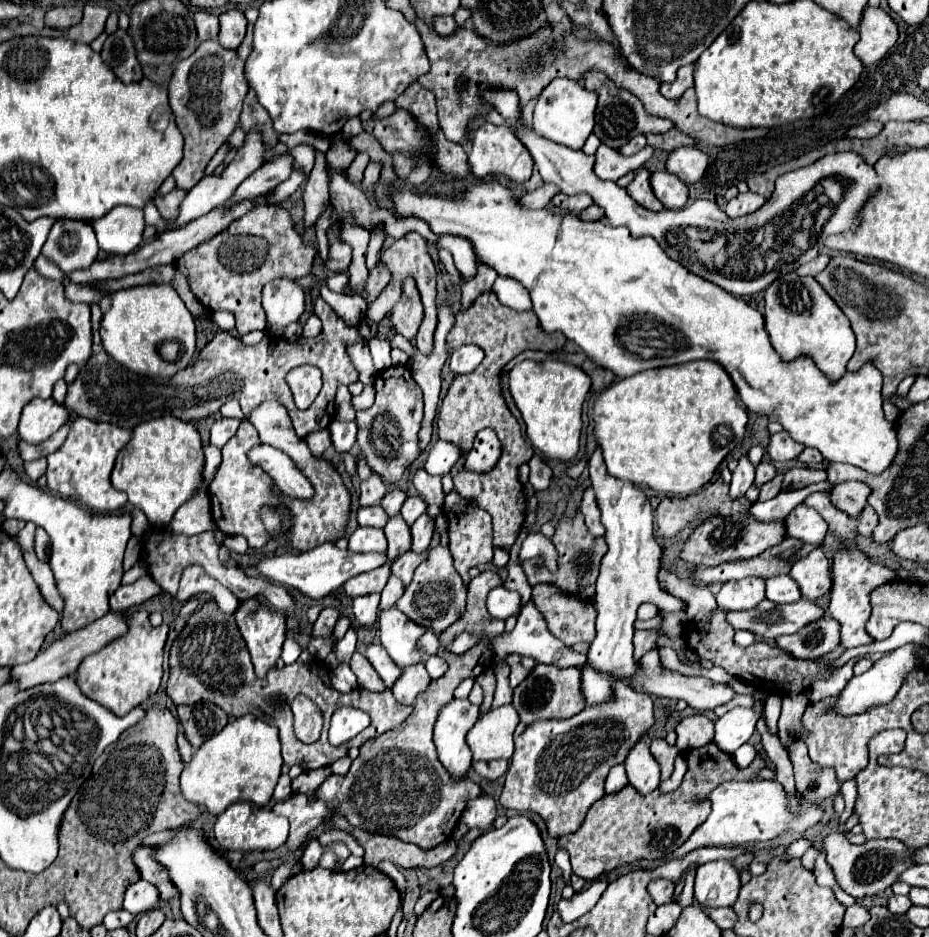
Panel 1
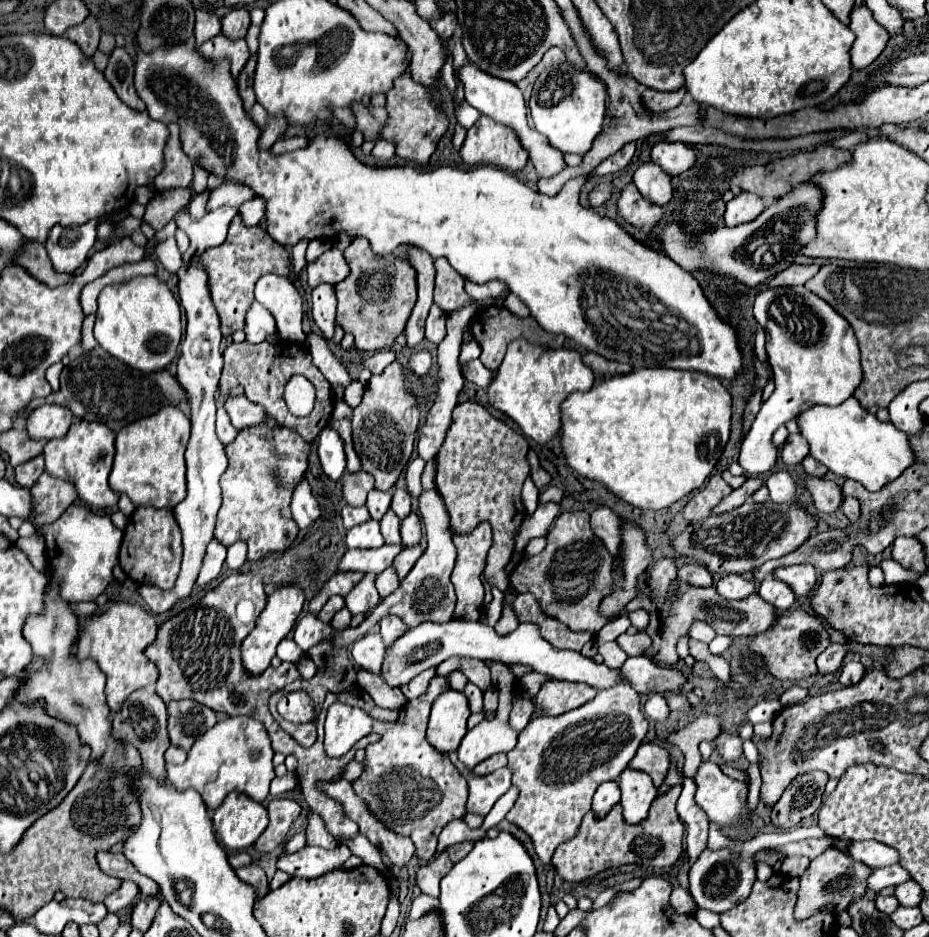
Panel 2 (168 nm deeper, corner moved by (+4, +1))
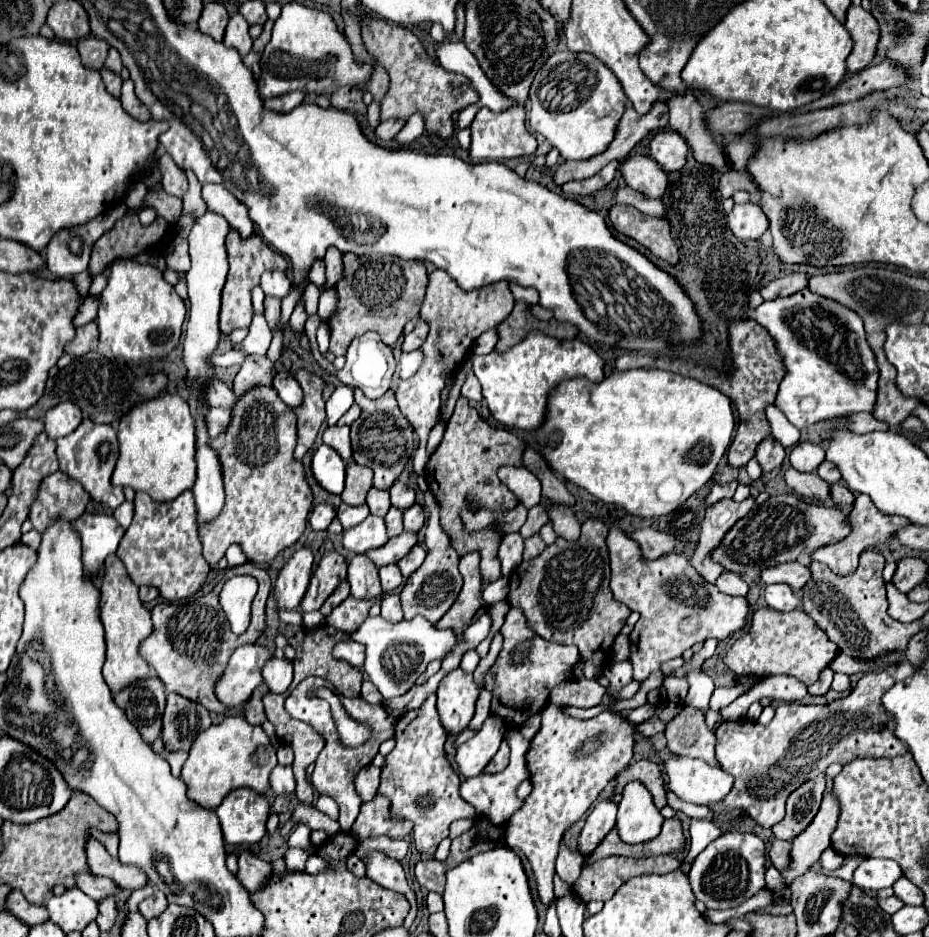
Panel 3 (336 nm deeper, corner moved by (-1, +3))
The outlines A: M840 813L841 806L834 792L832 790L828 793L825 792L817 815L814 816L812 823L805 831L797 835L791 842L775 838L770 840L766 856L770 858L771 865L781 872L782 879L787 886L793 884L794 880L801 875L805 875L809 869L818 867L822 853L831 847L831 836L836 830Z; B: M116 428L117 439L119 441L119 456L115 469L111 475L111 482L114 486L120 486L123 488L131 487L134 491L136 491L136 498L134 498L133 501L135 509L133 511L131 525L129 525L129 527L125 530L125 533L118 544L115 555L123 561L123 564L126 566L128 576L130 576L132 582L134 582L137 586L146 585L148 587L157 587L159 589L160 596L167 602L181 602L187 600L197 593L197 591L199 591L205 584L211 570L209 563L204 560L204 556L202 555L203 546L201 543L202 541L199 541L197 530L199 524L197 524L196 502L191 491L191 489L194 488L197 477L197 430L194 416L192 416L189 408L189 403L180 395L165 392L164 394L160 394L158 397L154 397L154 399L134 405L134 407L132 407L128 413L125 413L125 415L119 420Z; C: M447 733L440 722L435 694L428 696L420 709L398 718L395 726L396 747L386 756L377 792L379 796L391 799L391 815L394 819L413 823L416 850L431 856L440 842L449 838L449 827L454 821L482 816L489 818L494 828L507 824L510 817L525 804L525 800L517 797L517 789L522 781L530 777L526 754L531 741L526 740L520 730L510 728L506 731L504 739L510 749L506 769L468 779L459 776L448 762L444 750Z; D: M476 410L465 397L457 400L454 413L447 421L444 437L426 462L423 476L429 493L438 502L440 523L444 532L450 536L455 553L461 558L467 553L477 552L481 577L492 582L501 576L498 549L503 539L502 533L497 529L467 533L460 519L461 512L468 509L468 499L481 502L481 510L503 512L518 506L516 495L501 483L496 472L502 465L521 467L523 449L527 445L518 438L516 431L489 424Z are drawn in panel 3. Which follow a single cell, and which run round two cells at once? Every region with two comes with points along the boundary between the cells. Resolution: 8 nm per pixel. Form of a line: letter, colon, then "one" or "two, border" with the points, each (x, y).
A: two, border (791, 842), (789, 860), (781, 872)
B: two, border (190, 490), (186, 489), (172, 500), (164, 501), (154, 500), (142, 490), (136, 492)
C: two, border (462, 778), (458, 786), (458, 794), (475, 809), (477, 815)
D: one

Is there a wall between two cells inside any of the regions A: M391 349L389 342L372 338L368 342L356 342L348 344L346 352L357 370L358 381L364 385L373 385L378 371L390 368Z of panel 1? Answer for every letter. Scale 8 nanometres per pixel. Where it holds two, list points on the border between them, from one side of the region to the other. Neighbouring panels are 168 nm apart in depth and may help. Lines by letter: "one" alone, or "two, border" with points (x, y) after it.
A: two, border (368, 342), (372, 364), (378, 370)

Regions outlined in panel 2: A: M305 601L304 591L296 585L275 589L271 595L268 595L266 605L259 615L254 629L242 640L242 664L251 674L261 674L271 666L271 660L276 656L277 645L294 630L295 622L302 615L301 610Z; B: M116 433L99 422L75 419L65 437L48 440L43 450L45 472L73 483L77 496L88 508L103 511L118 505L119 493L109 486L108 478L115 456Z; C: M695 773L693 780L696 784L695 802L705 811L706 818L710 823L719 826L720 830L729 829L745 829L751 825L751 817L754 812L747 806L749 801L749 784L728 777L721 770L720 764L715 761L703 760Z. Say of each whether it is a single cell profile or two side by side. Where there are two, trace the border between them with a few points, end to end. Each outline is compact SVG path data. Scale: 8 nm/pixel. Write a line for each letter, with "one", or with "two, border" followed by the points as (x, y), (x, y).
A: one
B: one
C: one

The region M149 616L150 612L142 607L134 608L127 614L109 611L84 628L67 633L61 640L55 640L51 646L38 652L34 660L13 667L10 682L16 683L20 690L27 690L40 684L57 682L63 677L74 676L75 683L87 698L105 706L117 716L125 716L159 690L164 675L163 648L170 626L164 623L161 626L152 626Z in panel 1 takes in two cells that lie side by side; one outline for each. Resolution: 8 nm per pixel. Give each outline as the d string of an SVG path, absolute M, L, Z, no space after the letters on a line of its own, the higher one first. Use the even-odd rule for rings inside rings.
M142 607L127 612L126 633L110 640L109 644L103 646L99 652L86 656L74 676L75 683L87 698L105 706L120 717L142 705L159 690L162 683L163 648L165 648L170 626L164 623L161 626L152 626L149 616L150 612Z
M109 611L108 614L101 616L91 624L87 624L84 628L67 633L61 640L55 640L51 646L38 652L34 660L13 667L10 682L16 683L17 688L20 690L27 690L40 684L57 682L63 677L75 676L79 664L86 656L99 652L103 646L109 644L110 640L123 636L127 630L126 614Z

